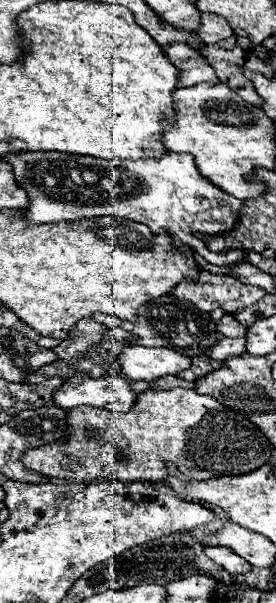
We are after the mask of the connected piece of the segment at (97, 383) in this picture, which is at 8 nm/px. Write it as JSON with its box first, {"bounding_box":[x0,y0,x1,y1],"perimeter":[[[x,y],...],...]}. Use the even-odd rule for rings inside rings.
{"bounding_box":[54,374,138,412],"perimeter":[[[76,374],[54,394],[54,404],[64,410],[76,406],[98,406],[114,412],[128,412],[136,402],[136,396],[138,392],[132,390],[132,382],[122,374],[106,378],[82,376],[80,380]]]}

